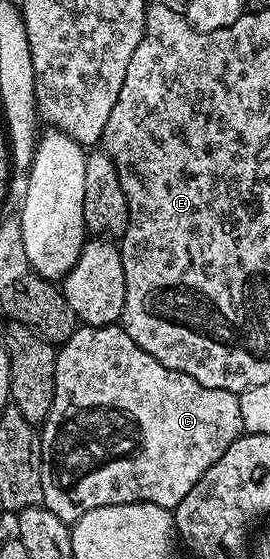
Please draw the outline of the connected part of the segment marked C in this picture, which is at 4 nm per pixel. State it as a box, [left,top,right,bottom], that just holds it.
[41,324,244,526]

